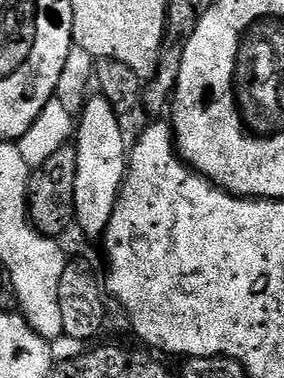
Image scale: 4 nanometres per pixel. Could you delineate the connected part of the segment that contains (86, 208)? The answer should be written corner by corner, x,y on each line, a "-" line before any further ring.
99,93
87,98
76,123
74,146
78,157
78,172
75,173
74,221
90,239
103,236
127,176
128,144
126,145
121,123
123,122
110,105
109,99

